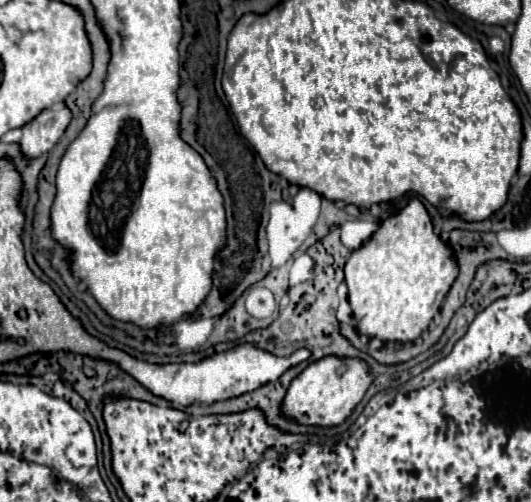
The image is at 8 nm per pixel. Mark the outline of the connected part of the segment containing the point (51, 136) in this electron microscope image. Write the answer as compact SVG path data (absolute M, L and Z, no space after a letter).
M66 106L62 108L48 108L40 112L32 122L22 126L22 138L20 138L20 152L32 160L38 158L54 148L54 144L60 140L64 134L72 114Z

